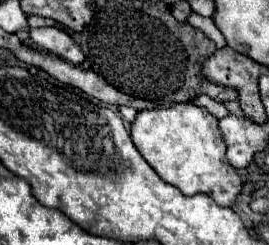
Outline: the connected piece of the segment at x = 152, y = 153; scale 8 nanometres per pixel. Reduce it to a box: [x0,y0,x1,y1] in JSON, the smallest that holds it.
[131,102,241,206]

